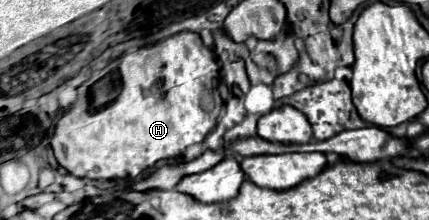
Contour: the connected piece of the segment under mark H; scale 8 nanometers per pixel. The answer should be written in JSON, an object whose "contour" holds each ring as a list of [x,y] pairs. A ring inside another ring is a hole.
{"contour":[[[180,32],[158,44],[140,48],[126,54],[106,68],[92,72],[92,76],[78,88],[76,102],[62,114],[56,122],[50,146],[54,156],[68,174],[76,178],[90,180],[118,180],[136,178],[146,168],[152,168],[158,160],[178,158],[190,144],[200,144],[216,126],[220,114],[220,98],[214,94],[214,82],[218,80],[218,64],[214,54],[202,44],[200,36],[194,32]],[[176,68],[170,76],[170,96],[162,90],[162,70]]]}

